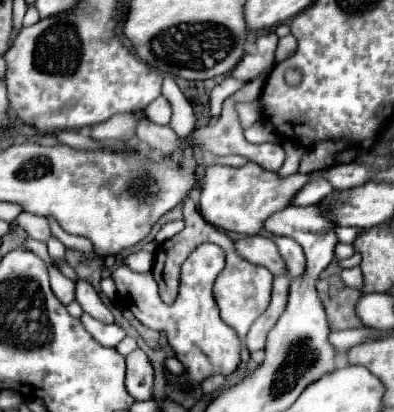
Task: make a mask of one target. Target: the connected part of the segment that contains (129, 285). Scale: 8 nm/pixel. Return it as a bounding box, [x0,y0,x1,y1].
[111,242,241,390]

